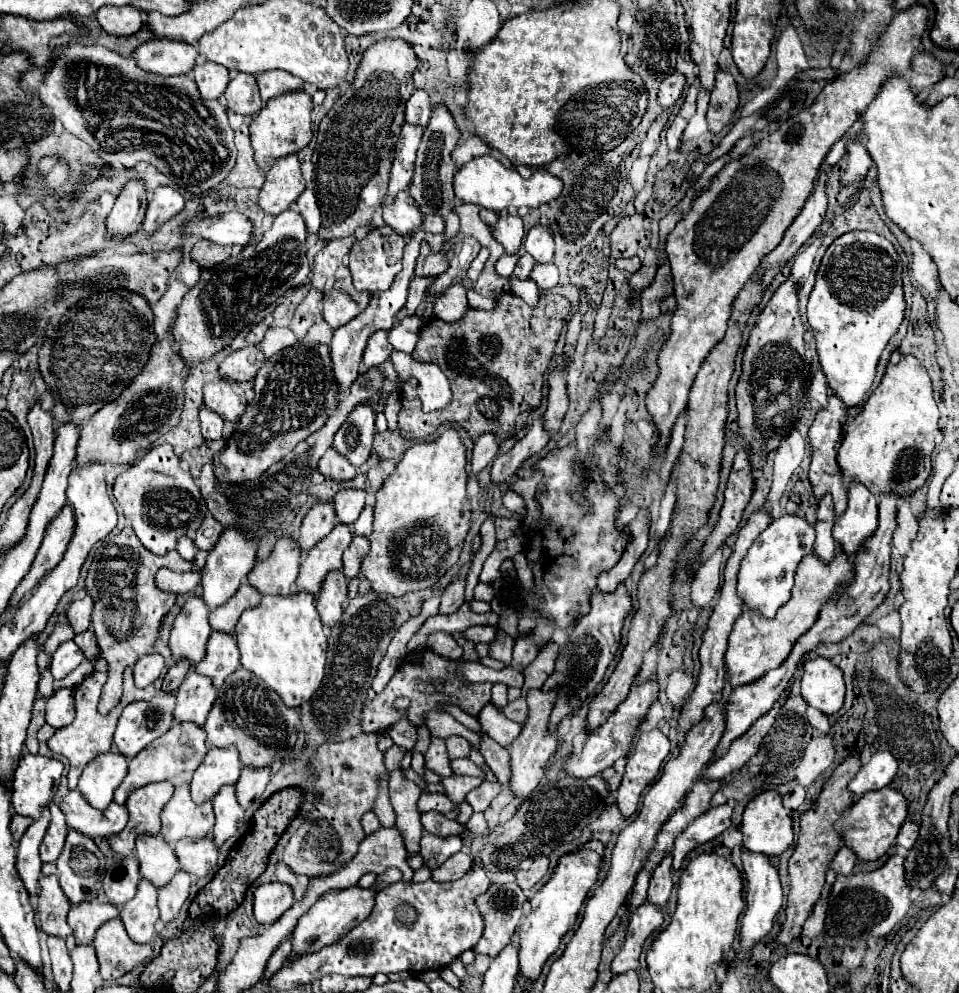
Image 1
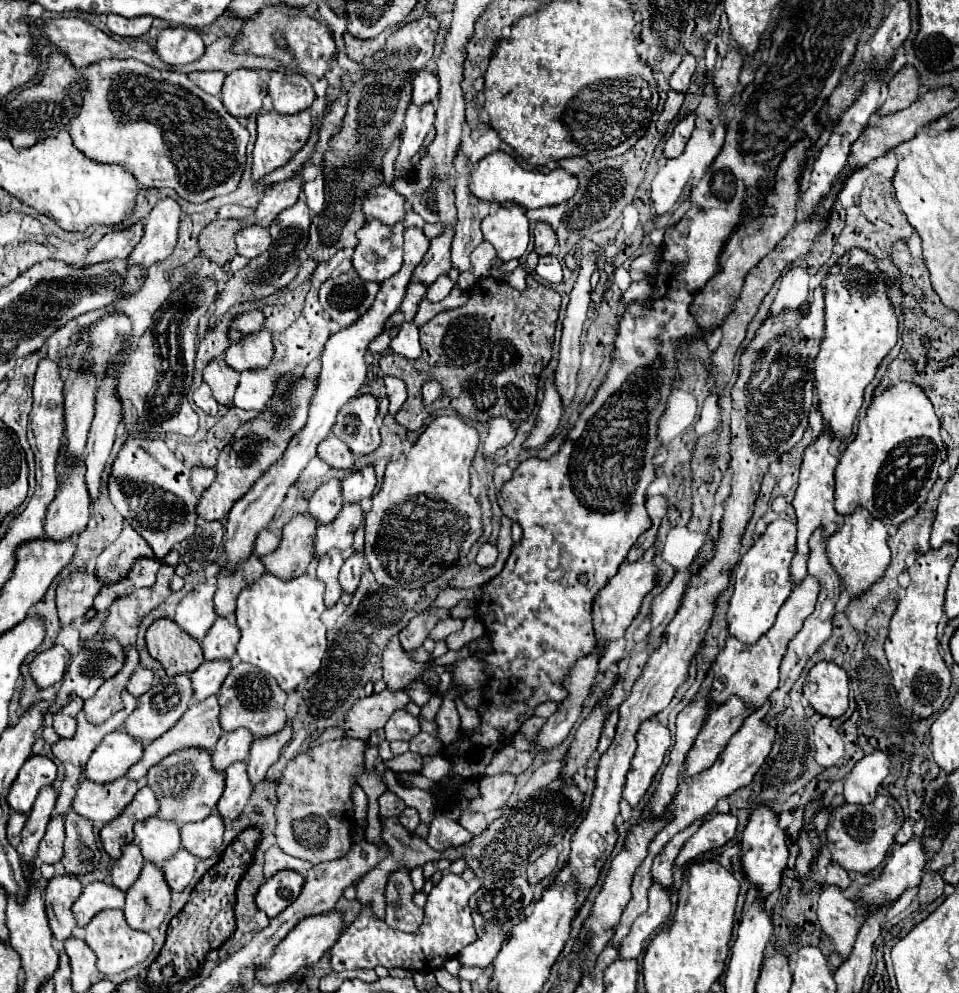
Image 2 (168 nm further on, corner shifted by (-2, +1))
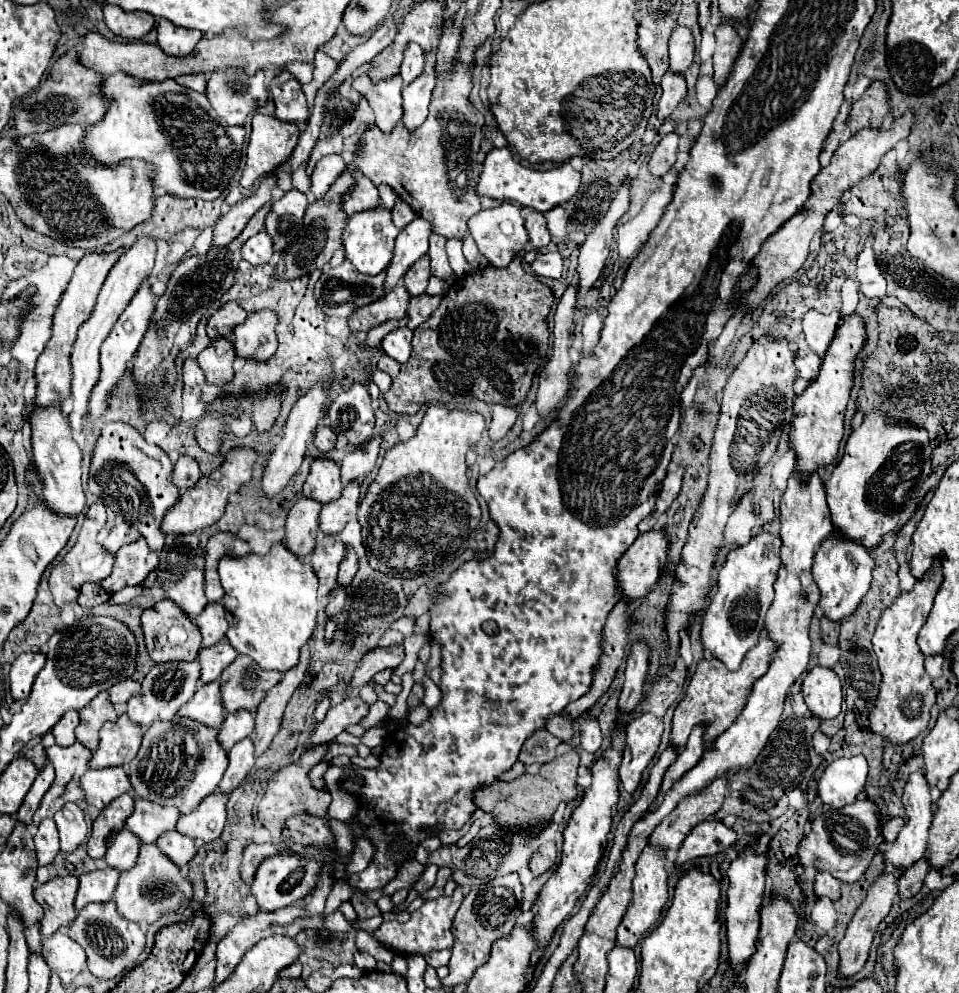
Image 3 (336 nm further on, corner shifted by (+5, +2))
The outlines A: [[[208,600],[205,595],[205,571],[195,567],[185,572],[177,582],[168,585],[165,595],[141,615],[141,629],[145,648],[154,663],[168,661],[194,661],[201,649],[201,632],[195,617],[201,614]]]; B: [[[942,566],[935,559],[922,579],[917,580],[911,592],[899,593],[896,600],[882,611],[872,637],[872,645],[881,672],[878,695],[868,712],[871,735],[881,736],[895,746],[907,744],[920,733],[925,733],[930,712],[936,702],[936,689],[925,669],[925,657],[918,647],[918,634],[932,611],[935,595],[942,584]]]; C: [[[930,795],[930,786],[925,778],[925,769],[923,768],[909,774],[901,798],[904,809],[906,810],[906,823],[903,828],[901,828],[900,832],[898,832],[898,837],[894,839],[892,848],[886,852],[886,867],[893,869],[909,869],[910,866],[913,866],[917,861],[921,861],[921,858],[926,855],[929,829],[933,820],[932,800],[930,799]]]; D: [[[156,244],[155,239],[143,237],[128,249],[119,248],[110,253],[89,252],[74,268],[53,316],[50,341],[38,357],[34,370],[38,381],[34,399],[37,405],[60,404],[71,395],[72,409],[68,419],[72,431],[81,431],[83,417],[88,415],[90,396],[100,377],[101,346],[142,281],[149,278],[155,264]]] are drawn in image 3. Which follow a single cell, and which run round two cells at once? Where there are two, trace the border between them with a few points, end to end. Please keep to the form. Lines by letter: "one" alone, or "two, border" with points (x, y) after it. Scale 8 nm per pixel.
A: two, border (164, 596), (167, 596), (194, 619)
B: one
C: one
D: two, border (125, 249), (109, 269), (101, 283), (90, 315), (77, 329), (70, 355), (71, 394)

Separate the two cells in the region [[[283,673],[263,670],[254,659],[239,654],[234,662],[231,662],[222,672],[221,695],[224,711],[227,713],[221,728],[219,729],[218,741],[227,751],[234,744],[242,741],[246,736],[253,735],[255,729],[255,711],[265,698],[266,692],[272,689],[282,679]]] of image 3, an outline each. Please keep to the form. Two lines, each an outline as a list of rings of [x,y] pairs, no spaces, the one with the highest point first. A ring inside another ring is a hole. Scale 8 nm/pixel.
[[[239,654],[220,677],[224,711],[229,714],[240,710],[255,713],[266,692],[278,684],[282,675],[263,670],[254,659]]]
[[[245,710],[227,713],[221,728],[219,729],[218,741],[227,751],[234,744],[242,741],[246,736],[253,735],[255,729],[255,713]]]

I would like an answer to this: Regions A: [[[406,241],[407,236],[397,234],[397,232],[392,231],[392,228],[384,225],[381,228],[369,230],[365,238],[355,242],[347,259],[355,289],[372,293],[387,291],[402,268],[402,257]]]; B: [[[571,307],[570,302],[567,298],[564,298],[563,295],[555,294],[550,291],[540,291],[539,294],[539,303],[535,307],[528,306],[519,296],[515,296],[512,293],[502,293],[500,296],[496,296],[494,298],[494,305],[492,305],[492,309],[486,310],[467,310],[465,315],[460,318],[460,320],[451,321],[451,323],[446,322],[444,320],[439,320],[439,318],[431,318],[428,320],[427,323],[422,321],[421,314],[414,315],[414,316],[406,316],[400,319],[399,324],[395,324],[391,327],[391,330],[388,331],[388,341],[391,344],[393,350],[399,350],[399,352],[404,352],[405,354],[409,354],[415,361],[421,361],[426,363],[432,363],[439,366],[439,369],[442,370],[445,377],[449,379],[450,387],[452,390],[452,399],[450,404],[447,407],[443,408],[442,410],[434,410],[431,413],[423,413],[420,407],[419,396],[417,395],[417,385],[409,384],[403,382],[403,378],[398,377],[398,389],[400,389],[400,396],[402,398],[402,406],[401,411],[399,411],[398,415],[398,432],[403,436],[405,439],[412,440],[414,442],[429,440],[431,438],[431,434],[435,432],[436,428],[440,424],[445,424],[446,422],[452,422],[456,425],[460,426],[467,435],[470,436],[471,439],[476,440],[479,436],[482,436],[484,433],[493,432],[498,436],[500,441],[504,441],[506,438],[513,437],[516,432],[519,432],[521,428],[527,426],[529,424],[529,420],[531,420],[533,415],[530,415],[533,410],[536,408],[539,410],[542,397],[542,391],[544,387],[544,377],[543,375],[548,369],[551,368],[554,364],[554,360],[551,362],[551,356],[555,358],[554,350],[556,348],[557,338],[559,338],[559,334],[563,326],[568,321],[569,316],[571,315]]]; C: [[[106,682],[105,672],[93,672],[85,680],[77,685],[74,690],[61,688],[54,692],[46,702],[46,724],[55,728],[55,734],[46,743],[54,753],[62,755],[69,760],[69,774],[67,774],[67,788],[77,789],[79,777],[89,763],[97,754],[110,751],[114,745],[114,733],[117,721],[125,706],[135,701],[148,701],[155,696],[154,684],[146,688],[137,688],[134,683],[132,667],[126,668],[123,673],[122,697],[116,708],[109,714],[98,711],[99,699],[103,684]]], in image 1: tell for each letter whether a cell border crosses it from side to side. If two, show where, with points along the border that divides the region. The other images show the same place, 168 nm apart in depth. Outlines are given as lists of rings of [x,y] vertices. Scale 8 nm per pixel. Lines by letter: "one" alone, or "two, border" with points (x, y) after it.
A: one
B: two, border (424, 323), (418, 331), (416, 344), (410, 354)
C: two, border (74, 690), (73, 706), (75, 714), (72, 722), (56, 730)

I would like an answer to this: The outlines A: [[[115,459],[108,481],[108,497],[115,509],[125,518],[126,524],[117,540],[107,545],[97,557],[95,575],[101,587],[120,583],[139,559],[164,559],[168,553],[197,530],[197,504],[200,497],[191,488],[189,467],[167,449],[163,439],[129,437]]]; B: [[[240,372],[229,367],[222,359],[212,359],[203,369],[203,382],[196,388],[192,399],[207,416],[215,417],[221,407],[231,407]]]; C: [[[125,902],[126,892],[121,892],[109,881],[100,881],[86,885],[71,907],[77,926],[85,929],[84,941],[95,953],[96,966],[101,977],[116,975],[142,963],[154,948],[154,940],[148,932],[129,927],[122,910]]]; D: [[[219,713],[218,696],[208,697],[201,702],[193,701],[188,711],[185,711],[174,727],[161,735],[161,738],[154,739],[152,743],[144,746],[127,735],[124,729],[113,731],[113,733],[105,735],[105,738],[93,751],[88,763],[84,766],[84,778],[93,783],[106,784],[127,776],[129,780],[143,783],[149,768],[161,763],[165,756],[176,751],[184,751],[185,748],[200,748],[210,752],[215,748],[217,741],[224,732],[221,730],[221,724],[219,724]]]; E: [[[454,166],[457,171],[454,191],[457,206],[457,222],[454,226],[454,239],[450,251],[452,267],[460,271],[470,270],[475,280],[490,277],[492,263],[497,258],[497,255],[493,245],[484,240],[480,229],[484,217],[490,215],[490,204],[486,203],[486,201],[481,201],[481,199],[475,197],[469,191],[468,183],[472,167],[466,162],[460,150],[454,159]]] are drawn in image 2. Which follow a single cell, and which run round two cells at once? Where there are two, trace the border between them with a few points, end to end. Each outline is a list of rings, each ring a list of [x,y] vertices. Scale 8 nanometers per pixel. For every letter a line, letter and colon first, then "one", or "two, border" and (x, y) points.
A: two, border (127, 525), (144, 540), (156, 556)
B: two, border (204, 383), (208, 385), (212, 397), (221, 406)
C: two, border (121, 908), (101, 910), (83, 927)
D: two, border (144, 746), (140, 758), (127, 771), (127, 775)
E: two, border (483, 239), (470, 253), (470, 269)

